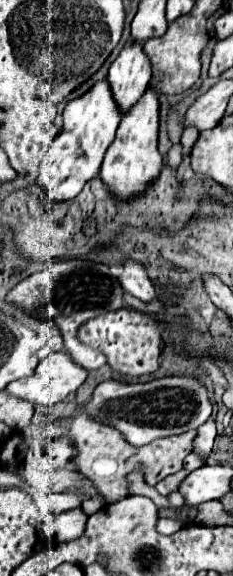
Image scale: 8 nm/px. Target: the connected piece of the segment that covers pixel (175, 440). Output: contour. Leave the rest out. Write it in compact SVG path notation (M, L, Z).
M81 413L75 419L63 419L63 423L69 425L69 433L67 437L73 441L75 449L77 449L77 457L75 463L79 467L79 471L93 481L93 487L97 489L97 493L101 493L101 497L105 497L107 503L115 503L123 497L129 495L129 485L127 485L127 475L131 471L143 469L145 467L145 479L151 487L155 487L161 479L165 479L167 475L173 475L177 471L183 469L183 459L193 451L193 439L197 435L197 431L187 431L183 435L175 435L175 437L163 437L163 439L155 439L149 445L143 447L133 447L117 429L113 429L111 425L99 423L97 419Z

